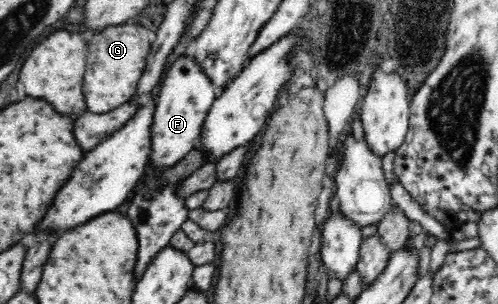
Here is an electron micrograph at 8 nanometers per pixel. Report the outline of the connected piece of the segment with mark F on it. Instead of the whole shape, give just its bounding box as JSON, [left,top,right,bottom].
[148,53,222,174]

